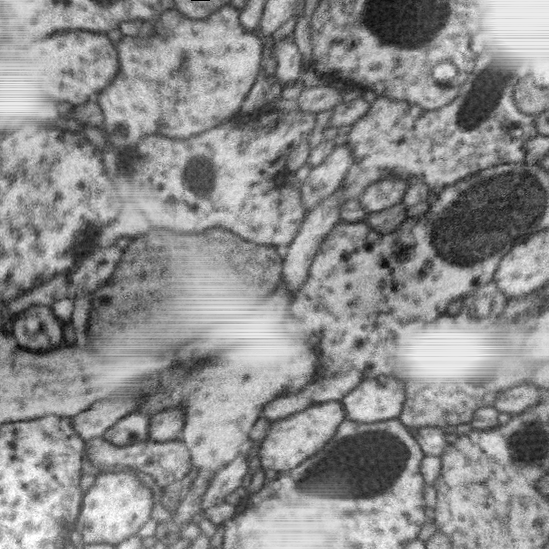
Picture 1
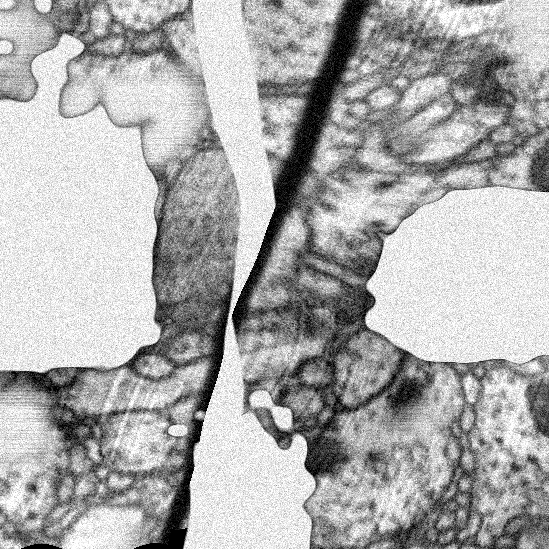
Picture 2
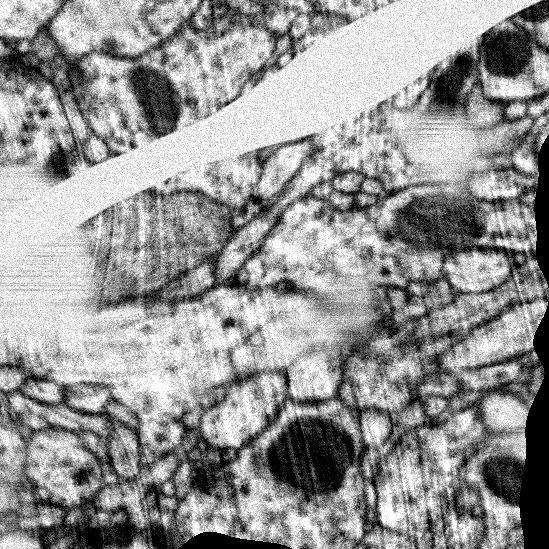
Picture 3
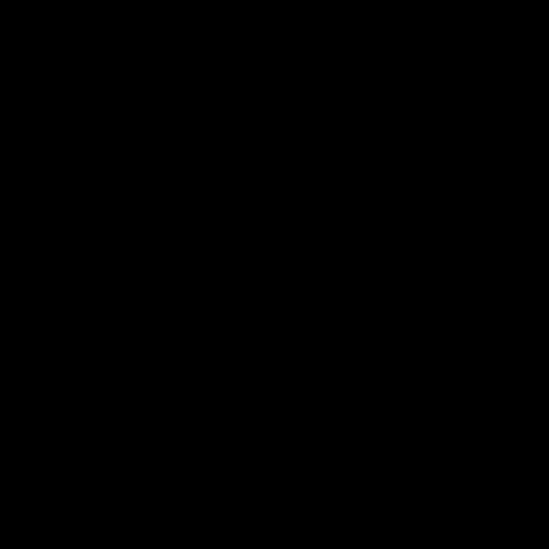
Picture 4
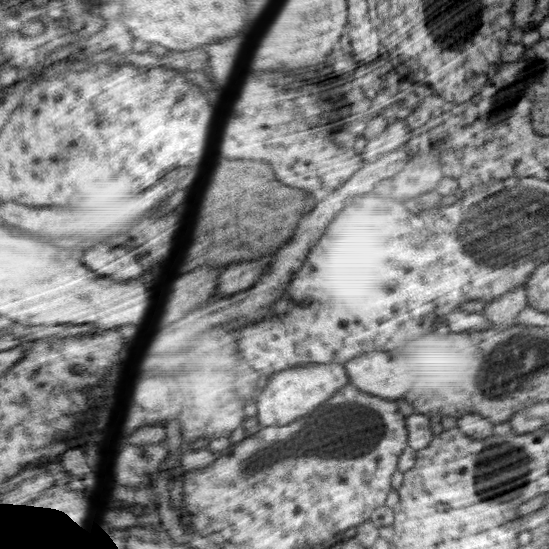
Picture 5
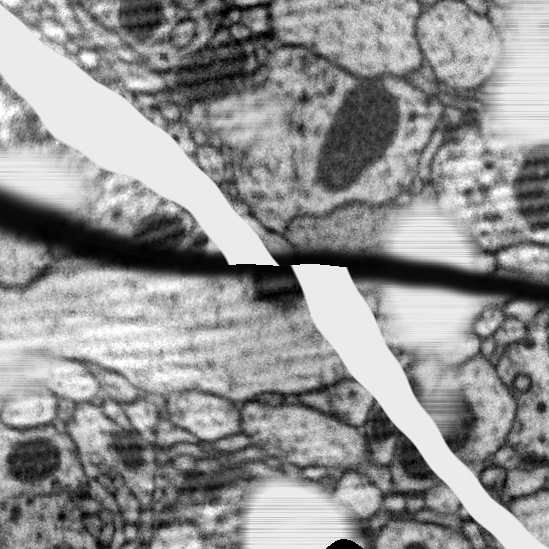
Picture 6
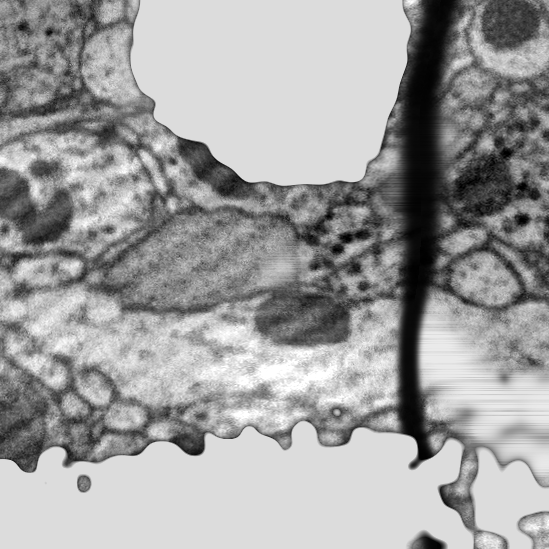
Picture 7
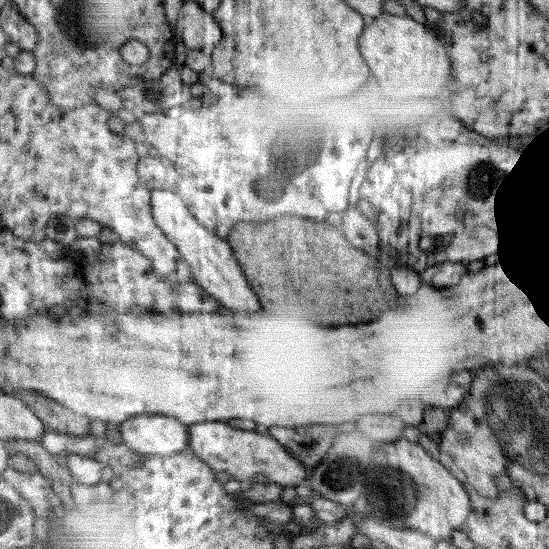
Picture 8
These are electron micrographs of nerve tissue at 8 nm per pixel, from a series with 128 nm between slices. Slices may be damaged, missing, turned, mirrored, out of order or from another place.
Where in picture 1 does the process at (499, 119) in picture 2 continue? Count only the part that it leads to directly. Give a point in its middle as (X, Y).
(380, 196)

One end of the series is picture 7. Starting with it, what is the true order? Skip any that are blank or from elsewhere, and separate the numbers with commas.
7, 6, 8, 3, 1, 5, 2

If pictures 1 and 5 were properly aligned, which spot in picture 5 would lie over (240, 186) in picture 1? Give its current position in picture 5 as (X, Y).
(295, 130)

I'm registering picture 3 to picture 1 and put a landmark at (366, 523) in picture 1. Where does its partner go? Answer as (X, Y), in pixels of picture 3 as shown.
(316, 522)

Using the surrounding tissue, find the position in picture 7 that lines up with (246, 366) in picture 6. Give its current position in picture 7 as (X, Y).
(347, 387)

